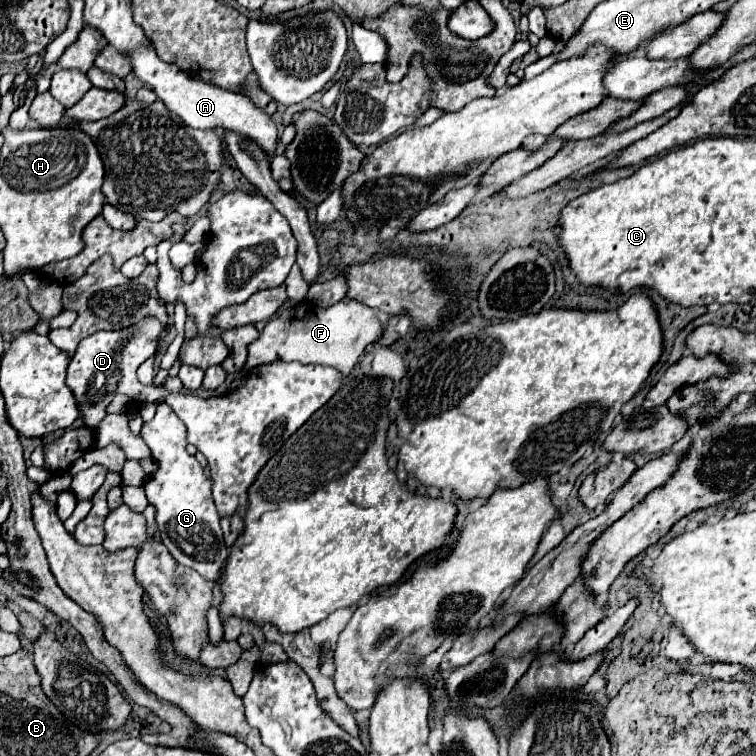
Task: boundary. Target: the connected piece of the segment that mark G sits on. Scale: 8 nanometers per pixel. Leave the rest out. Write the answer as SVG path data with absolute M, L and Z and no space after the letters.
M160 403L154 419L142 425L140 437L158 463L158 471L148 477L144 491L150 505L156 507L156 525L164 547L180 565L198 571L208 581L220 581L230 551L224 545L220 517L212 499L212 481L204 475L196 457L186 453L186 427L166 403Z

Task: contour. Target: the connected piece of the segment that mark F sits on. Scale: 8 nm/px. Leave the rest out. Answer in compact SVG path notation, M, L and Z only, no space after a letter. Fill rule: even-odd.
M344 297L330 307L316 307L310 301L302 301L290 309L282 309L280 315L266 323L260 337L248 347L248 361L244 369L254 369L272 361L298 361L306 365L328 365L338 369L342 375L348 375L366 347L378 341L382 333L382 321L378 319L376 311L364 303Z

